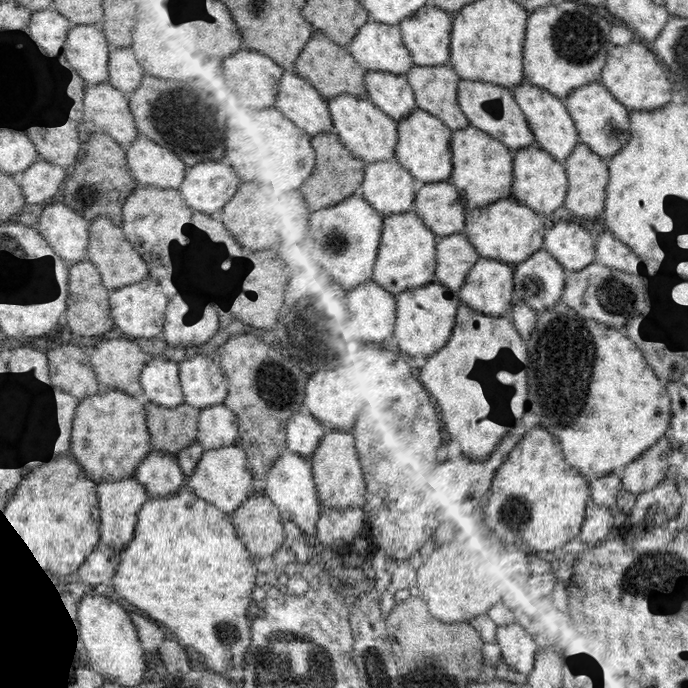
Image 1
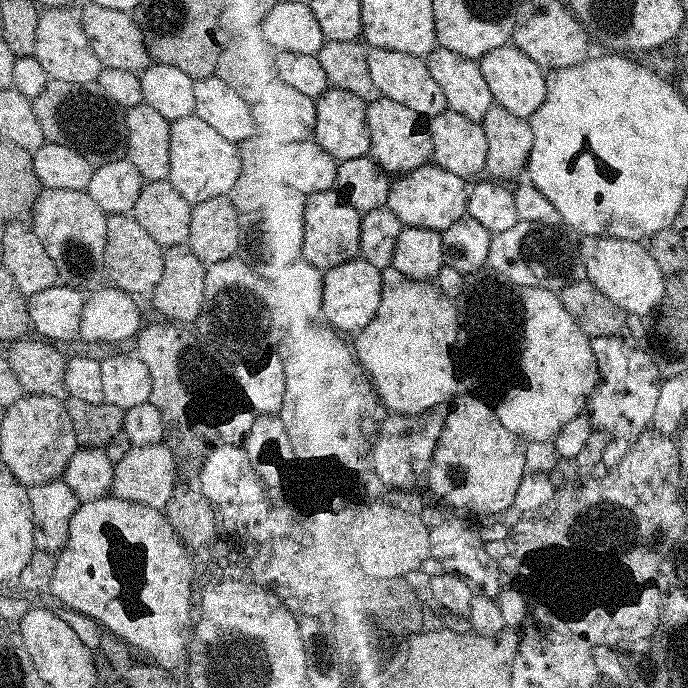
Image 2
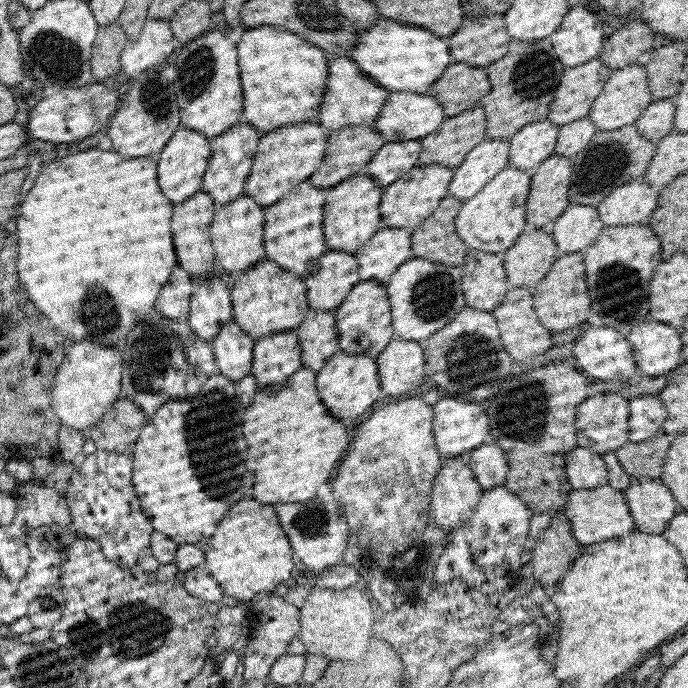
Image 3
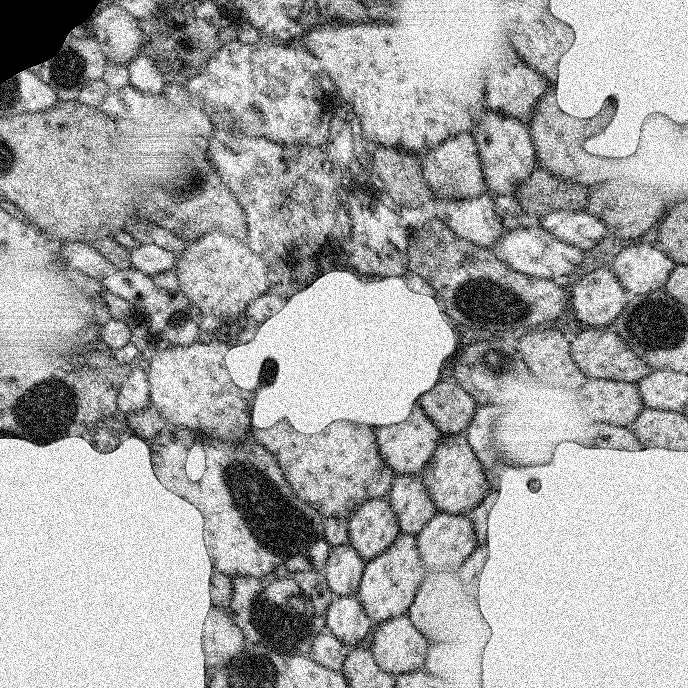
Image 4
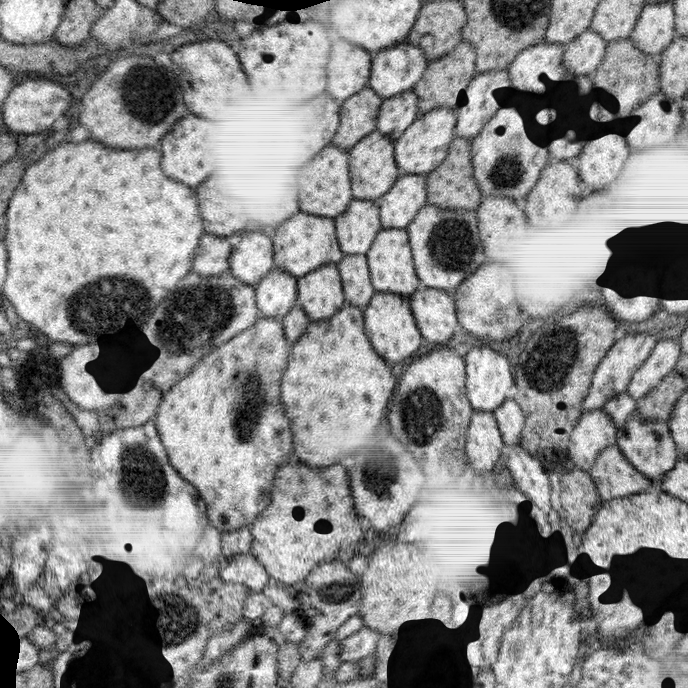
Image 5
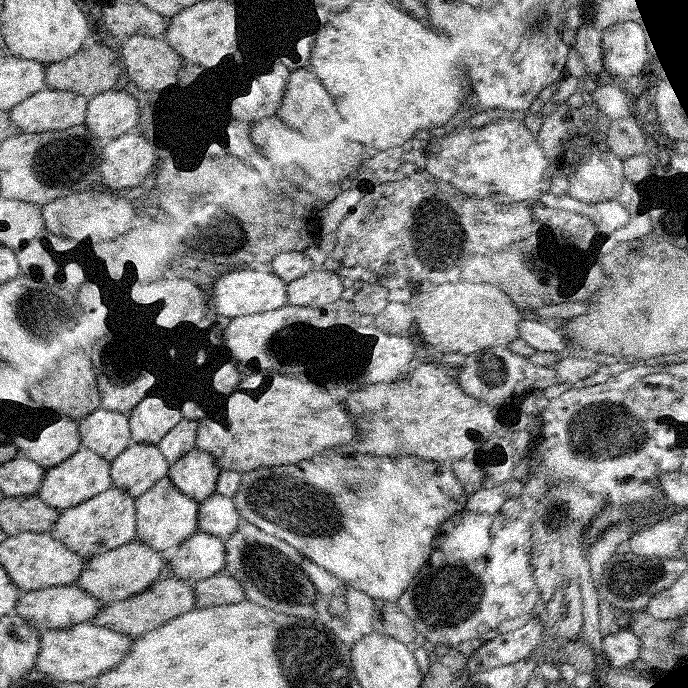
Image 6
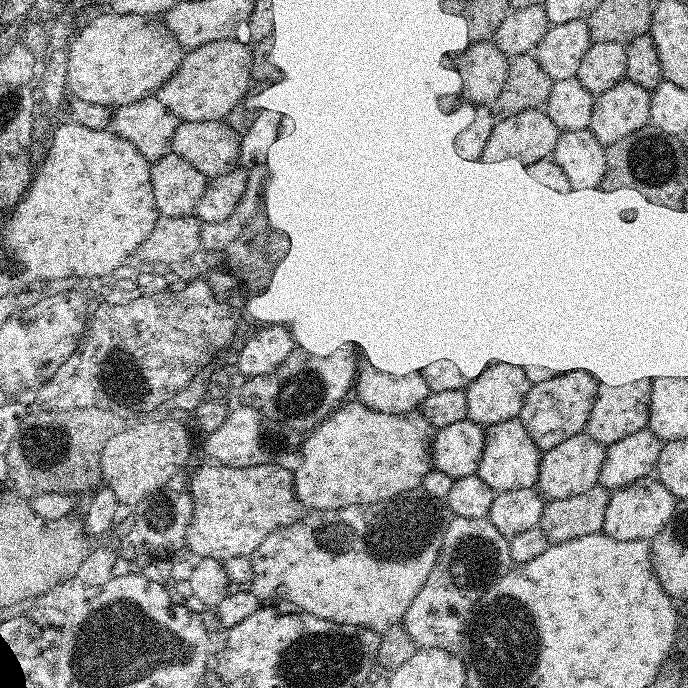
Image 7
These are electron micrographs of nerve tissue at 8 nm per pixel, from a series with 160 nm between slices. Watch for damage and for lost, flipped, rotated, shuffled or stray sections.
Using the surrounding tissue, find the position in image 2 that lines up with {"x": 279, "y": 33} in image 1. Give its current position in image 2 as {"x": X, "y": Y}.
{"x": 186, "y": 43}

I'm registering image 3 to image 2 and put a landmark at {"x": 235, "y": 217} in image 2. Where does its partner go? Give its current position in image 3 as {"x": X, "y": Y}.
{"x": 467, "y": 269}

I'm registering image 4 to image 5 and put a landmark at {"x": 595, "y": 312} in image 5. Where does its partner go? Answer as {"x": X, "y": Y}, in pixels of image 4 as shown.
{"x": 558, "y": 312}

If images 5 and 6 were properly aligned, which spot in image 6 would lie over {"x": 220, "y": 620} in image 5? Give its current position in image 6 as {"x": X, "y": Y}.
{"x": 544, "y": 460}

